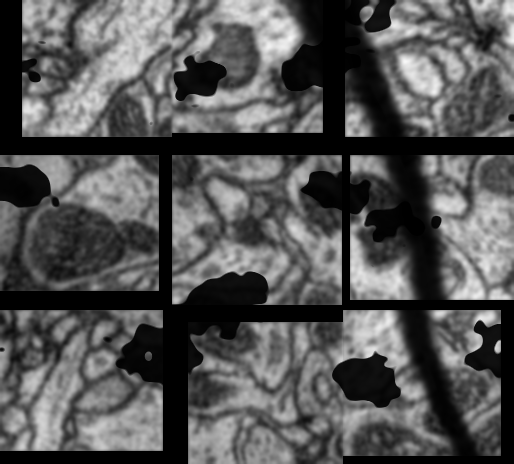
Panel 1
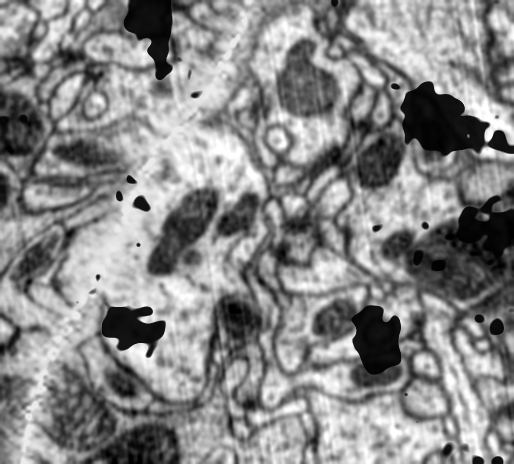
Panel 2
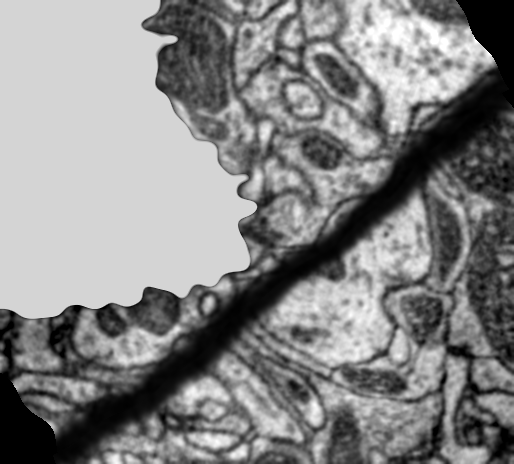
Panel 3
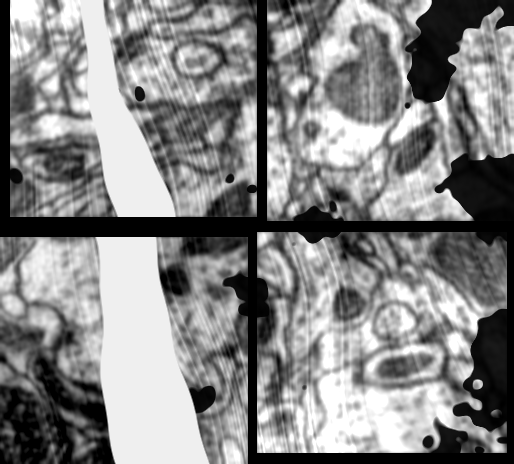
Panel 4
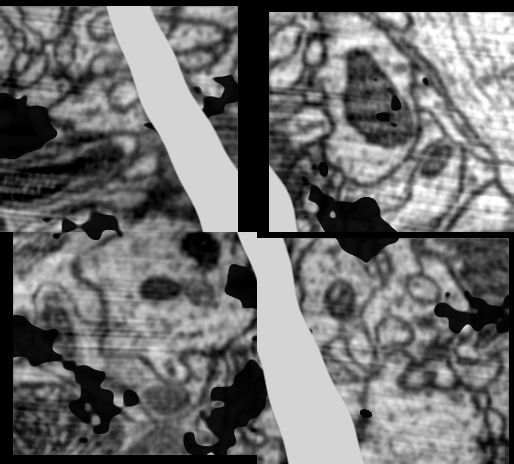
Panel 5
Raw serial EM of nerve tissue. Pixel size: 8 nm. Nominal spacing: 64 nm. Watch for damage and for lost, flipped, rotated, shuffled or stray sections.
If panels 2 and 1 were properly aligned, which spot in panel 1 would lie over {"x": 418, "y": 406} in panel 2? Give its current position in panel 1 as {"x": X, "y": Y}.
{"x": 102, "y": 398}

